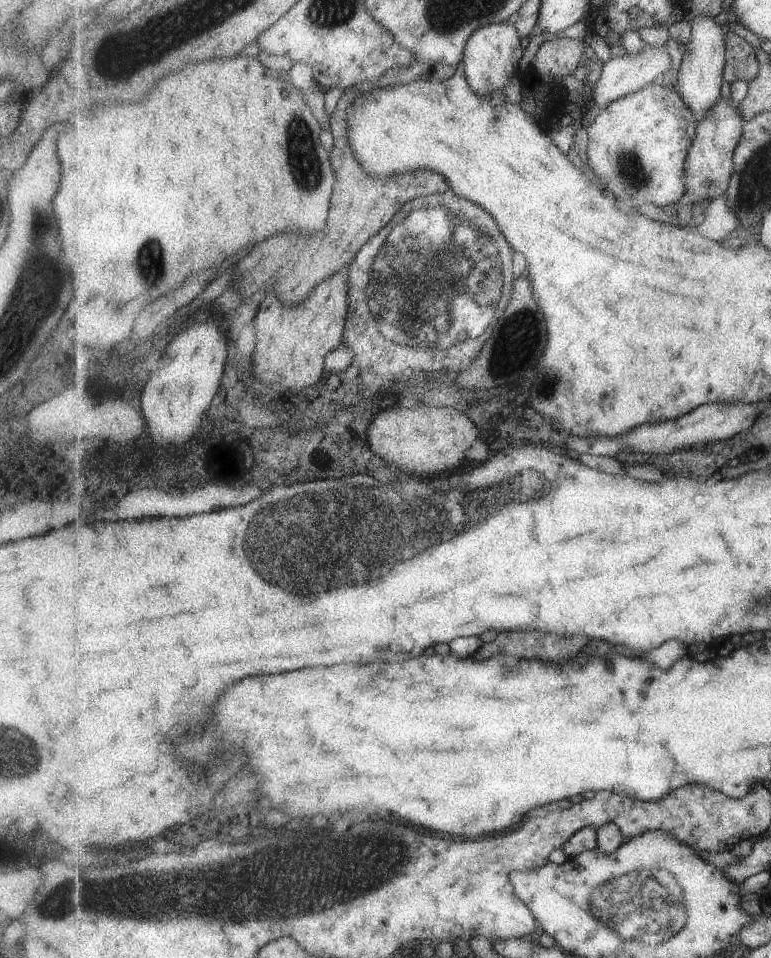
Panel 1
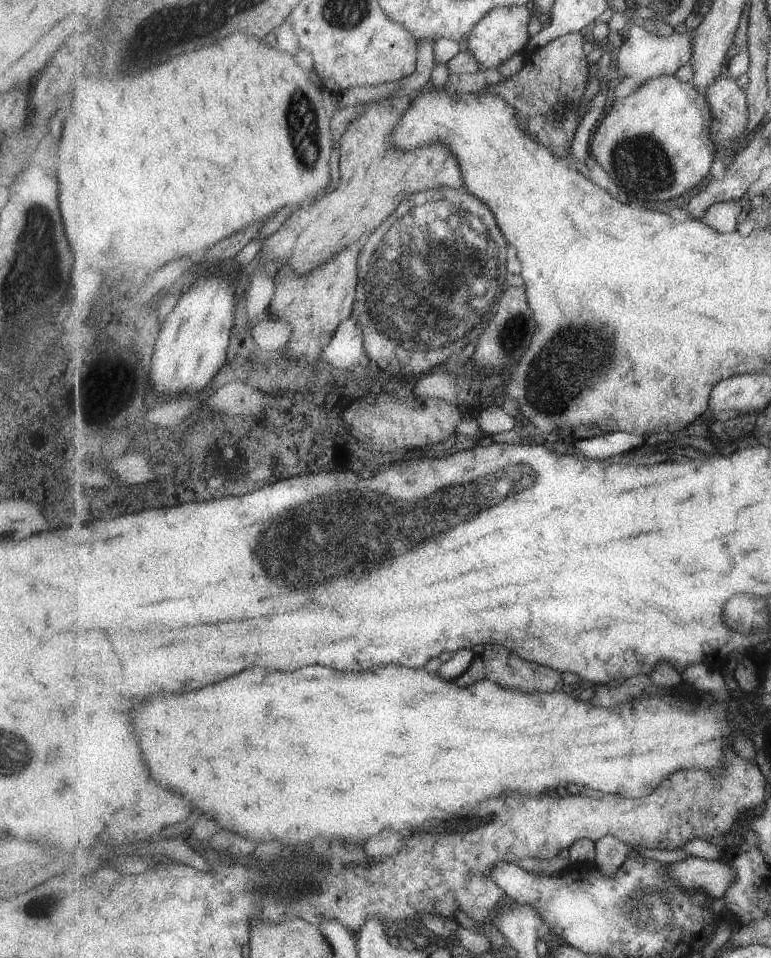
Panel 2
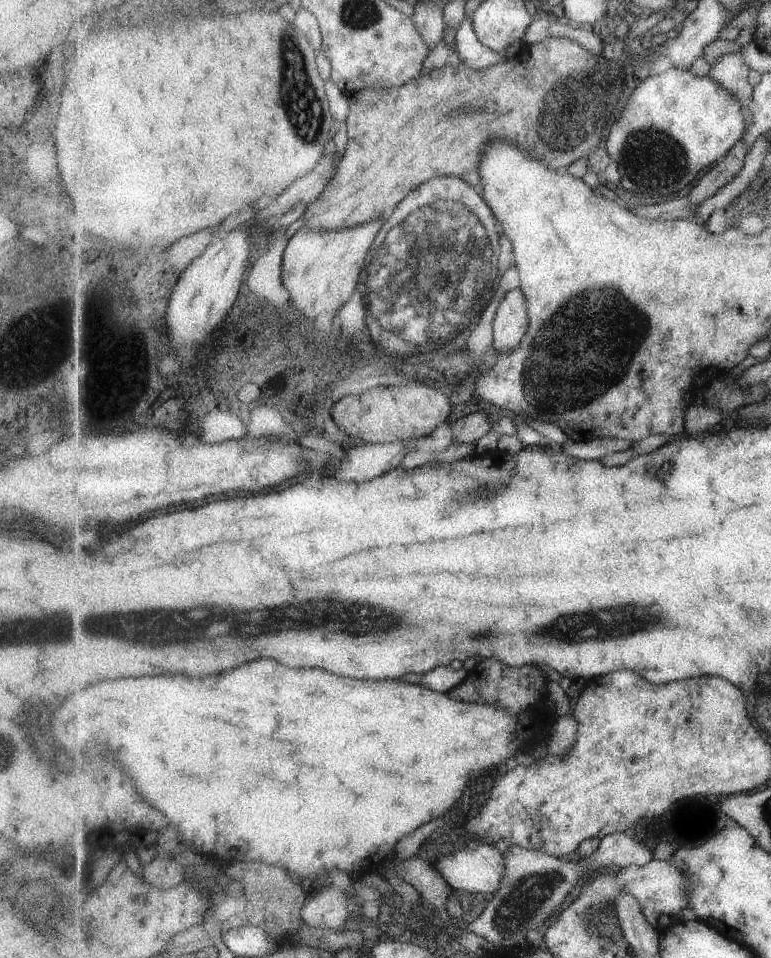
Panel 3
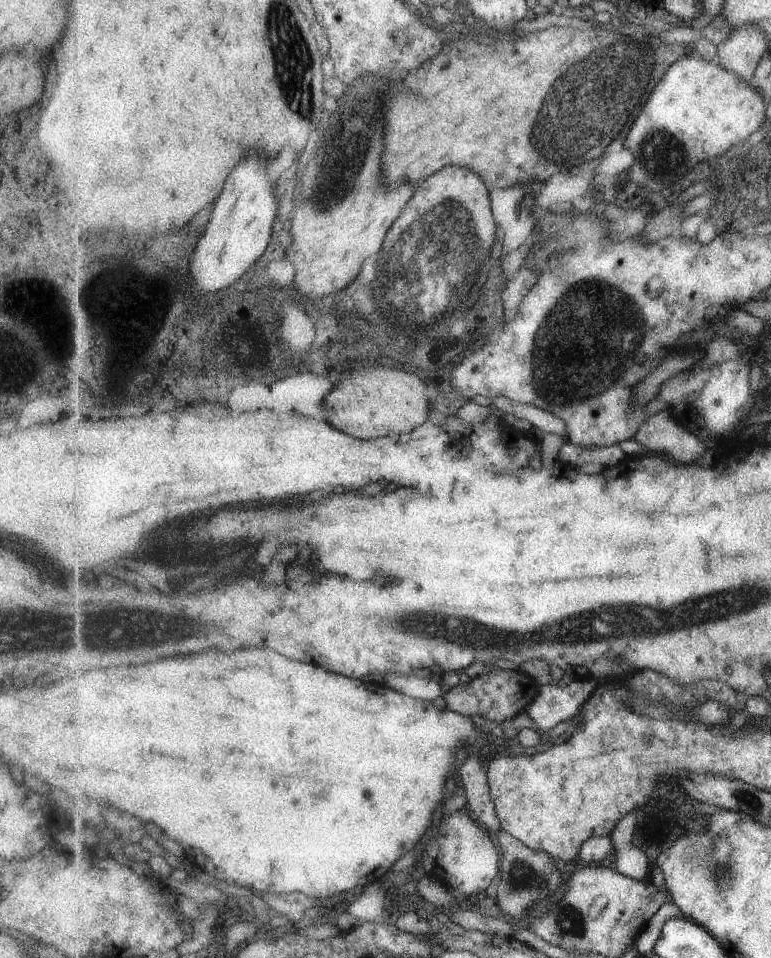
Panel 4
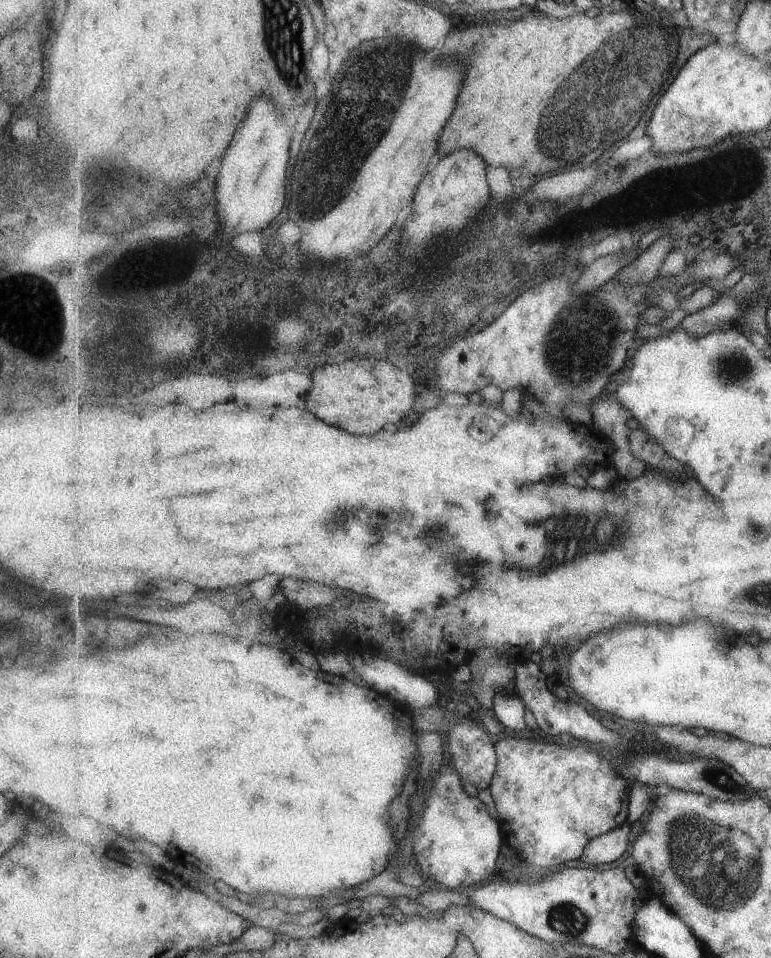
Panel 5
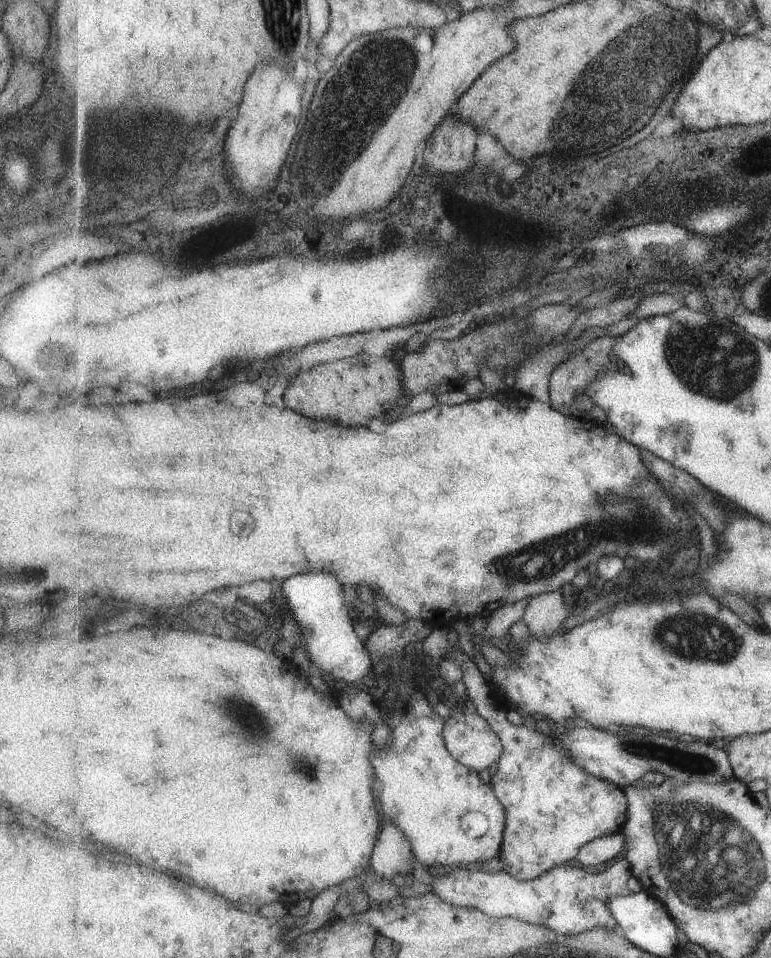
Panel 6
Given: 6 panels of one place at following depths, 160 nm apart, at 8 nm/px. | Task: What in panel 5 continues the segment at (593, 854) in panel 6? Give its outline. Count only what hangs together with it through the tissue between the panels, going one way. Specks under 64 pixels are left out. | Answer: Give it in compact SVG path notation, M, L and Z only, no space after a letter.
M627 822L610 830L607 834L603 834L603 836L597 836L585 847L581 858L582 862L586 866L595 868L599 864L611 864L611 862L619 860L625 852L629 851L631 835L632 824Z

